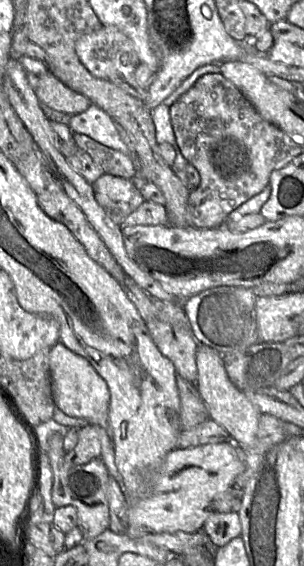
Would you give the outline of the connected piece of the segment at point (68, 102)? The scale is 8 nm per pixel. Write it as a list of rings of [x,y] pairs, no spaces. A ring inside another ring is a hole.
[[[51,71],[39,76],[34,92],[40,104],[70,116],[80,114],[92,105],[89,98],[69,88]]]

